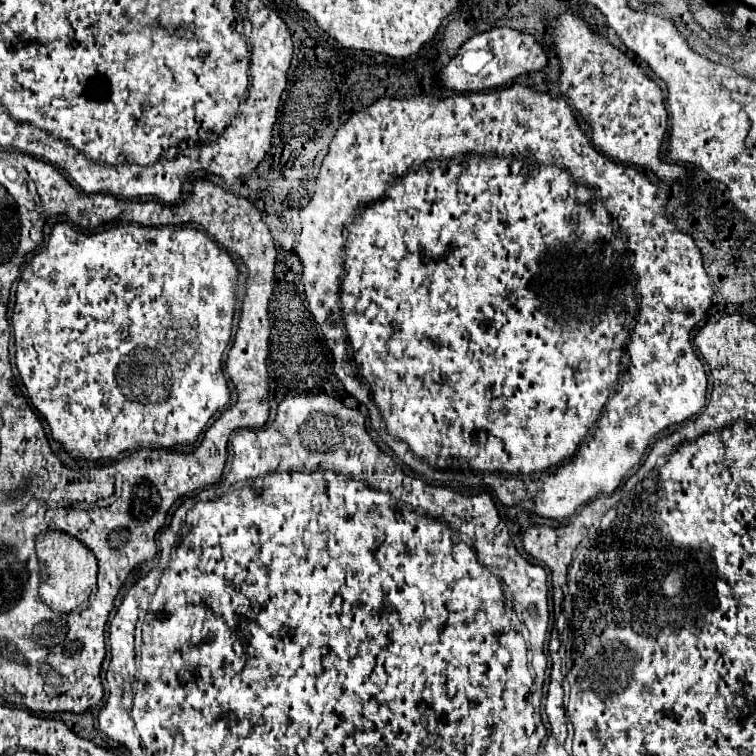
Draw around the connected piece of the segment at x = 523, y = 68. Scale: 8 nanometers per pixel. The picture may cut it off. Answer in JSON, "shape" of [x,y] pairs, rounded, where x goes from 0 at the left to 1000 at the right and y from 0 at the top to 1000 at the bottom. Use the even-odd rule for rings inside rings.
{"shape":[[[667,34],[667,37],[651,37],[616,54],[608,63],[606,74],[598,77],[598,82],[582,95],[579,106],[585,114],[606,122],[632,122],[667,114],[688,98],[717,93],[722,87],[725,87],[725,71],[704,45]]]}

